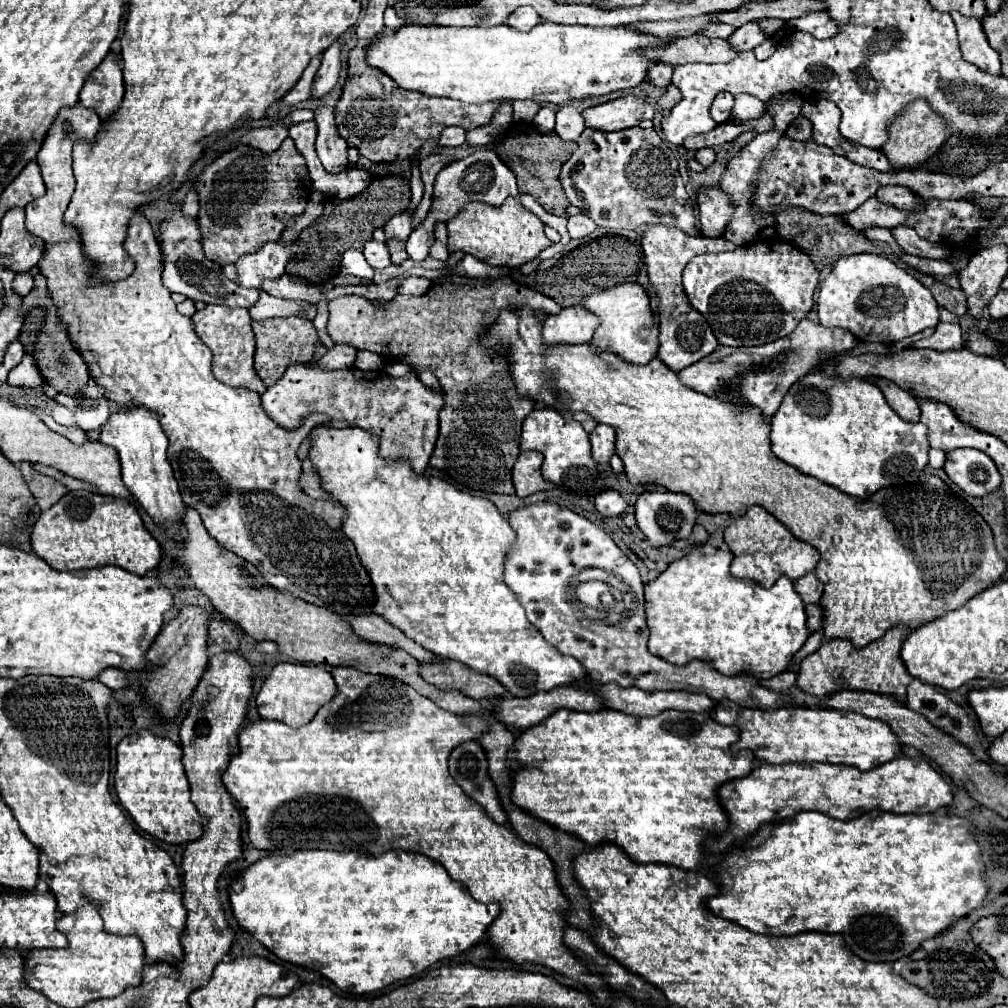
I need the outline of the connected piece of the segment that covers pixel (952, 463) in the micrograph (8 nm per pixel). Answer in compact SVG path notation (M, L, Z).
M954 449L946 455L944 471L970 497L984 497L1000 487L994 461L978 449Z

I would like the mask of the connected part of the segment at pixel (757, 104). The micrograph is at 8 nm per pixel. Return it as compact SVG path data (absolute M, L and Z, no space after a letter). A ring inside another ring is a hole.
M734 95L734 107L730 113L730 123L742 125L746 121L760 119L764 115L764 103L752 95Z

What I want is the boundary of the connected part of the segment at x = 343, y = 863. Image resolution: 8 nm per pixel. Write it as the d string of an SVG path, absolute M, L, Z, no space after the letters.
M328 849L296 851L294 855L270 855L270 857L256 861L254 865L250 865L232 883L230 903L232 903L232 911L234 911L234 917L240 923L240 927L250 931L274 955L278 955L282 961L290 961L294 965L306 965L306 967L318 969L324 977L328 977L332 983L336 983L338 989L342 989L344 993L352 993L352 995L364 995L364 993L378 991L394 981L408 979L408 977L422 973L424 969L428 969L430 965L434 965L440 959L448 959L448 957L456 957L458 953L464 953L466 949L476 945L486 935L490 923L500 915L500 905L496 905L496 903L484 905L484 903L476 901L462 883L450 879L446 869L438 861L432 861L430 857L426 857L422 853L408 853L402 849L390 849L376 857L358 855L354 851L328 851Z

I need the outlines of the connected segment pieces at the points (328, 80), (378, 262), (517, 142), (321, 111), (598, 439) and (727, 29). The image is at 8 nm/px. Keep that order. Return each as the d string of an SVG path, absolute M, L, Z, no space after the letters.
M334 41L322 55L322 65L318 69L316 81L314 81L314 97L322 97L328 91L332 91L332 87L338 83L340 77L340 51L342 45L338 41Z
M366 241L364 245L364 257L368 261L368 265L372 269L384 269L390 265L390 253L388 253L388 247L384 243L378 243L378 241Z
M512 123L506 129L506 135L494 145L498 149L498 155L502 161L514 171L518 179L520 191L530 193L548 213L568 217L566 207L568 207L568 197L560 185L560 161L566 161L572 151L576 149L576 141L560 141L556 133L538 133L530 125L524 123Z
M328 106L319 107L314 111L314 121L318 125L318 139L316 139L316 153L330 173L340 173L348 167L348 143L340 137L334 109Z
M596 425L596 429L590 433L590 443L592 443L592 457L596 463L608 463L610 457L614 455L614 441L616 433L610 425Z
M716 23L716 25L708 25L708 29L702 29L700 33L708 35L708 37L720 37L720 39L728 39L732 33L736 31L734 25L724 25L724 23Z

